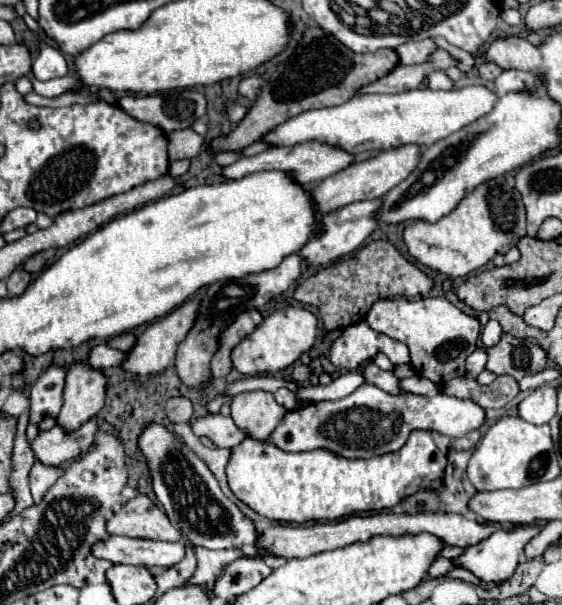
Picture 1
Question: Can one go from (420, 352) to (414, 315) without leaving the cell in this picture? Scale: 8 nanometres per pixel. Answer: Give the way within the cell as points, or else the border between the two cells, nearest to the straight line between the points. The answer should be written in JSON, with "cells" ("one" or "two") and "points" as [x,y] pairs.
{"cells":"one","points":[[421,334]]}

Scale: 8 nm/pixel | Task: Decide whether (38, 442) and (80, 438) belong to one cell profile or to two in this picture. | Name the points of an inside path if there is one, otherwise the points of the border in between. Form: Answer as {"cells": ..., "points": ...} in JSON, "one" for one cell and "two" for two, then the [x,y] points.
{"cells":"one","points":[[62,448]]}

